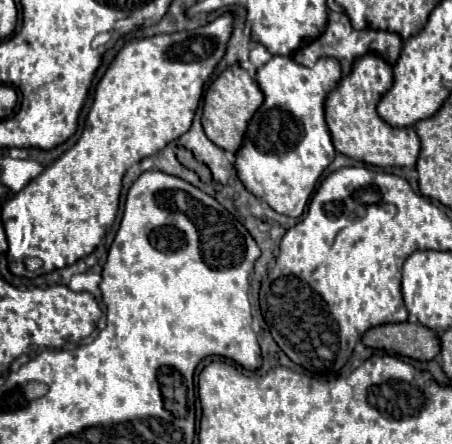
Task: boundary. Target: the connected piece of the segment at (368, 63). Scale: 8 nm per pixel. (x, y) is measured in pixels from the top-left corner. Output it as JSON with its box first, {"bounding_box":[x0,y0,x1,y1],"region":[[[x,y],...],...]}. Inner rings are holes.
{"bounding_box":[324,54,420,168],"region":[[[366,54],[358,58],[352,66],[352,72],[344,76],[338,86],[326,96],[324,116],[332,136],[332,144],[338,152],[348,158],[372,164],[372,166],[408,166],[414,168],[420,154],[420,140],[414,128],[394,128],[378,116],[377,104],[380,96],[392,88],[392,66],[376,56]]]}

